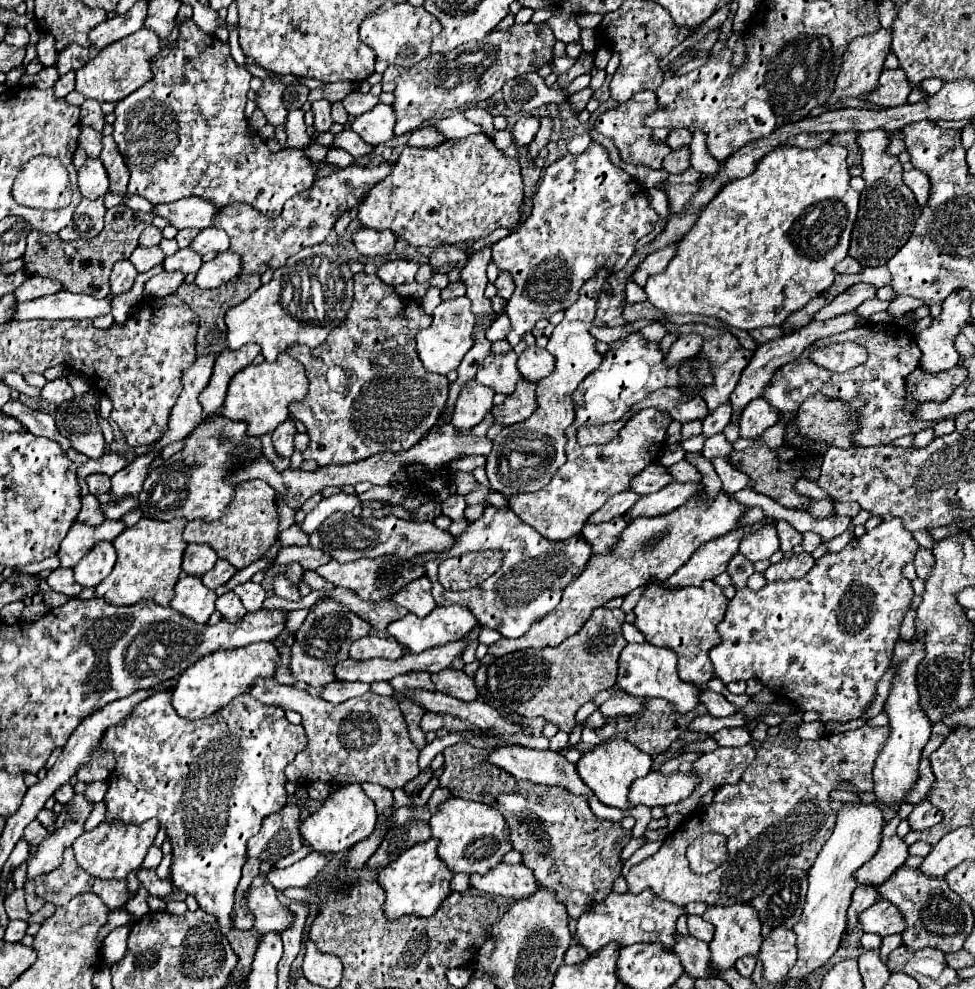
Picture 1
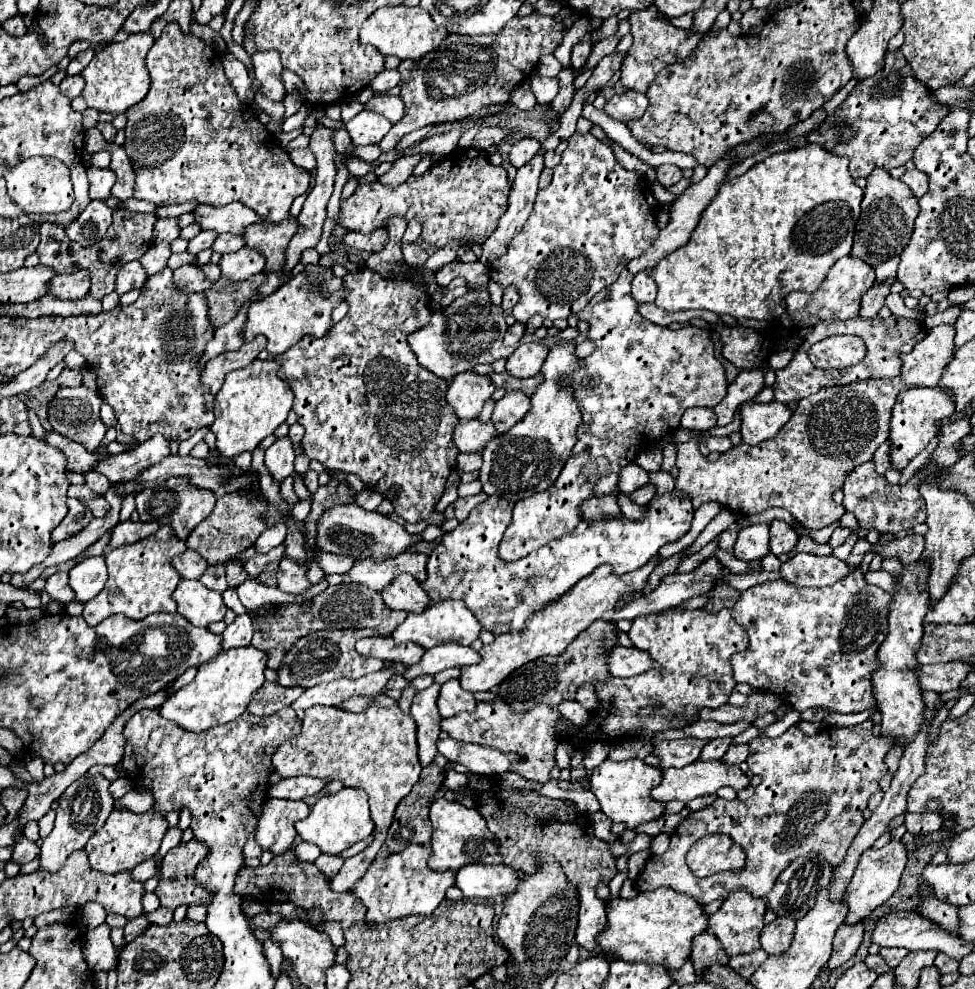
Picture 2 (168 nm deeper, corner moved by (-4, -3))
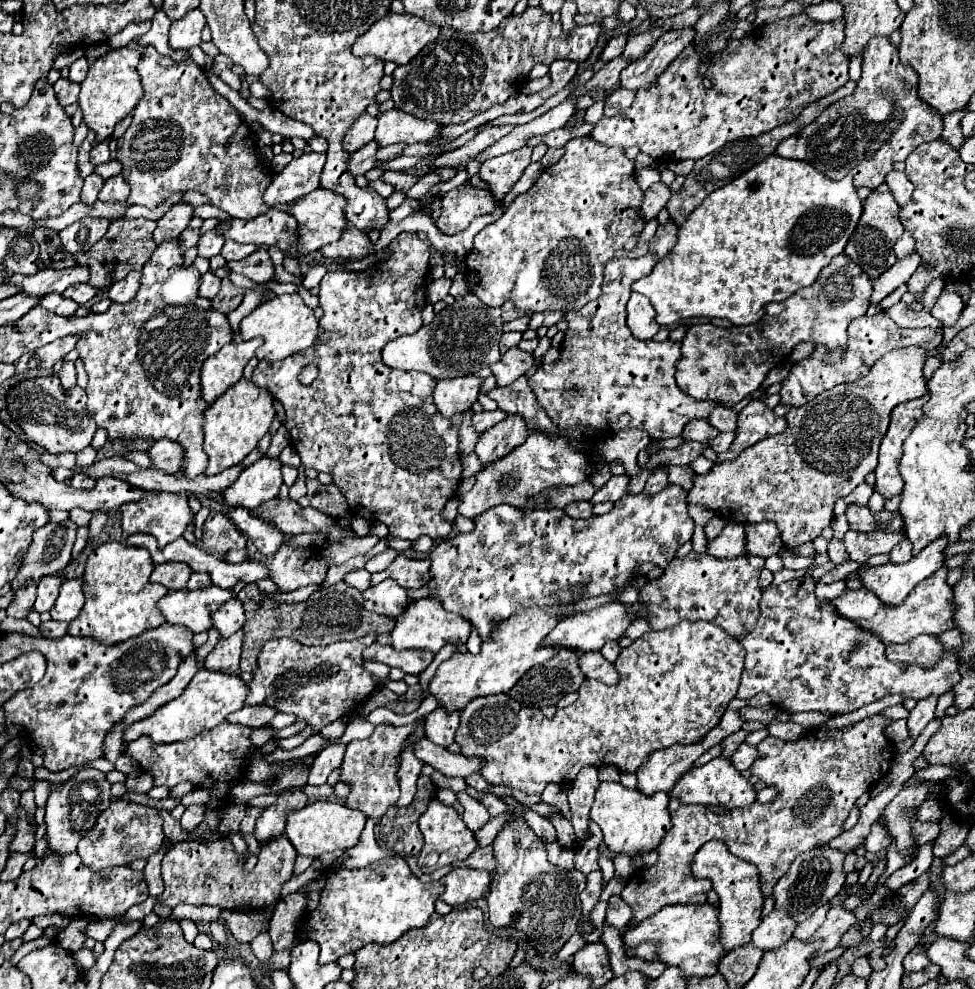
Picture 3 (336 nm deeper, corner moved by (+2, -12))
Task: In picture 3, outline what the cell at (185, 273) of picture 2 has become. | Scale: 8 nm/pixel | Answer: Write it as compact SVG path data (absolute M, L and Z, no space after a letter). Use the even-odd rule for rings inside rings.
M207 272L207 274L201 276L201 290L199 290L199 296L211 300L213 296L217 296L219 288L221 288L221 278L217 278L213 272Z

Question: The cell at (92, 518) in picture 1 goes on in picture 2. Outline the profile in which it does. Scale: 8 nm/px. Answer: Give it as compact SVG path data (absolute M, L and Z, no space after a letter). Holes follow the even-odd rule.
M67 499L67 507L69 507L67 517L65 517L65 519L61 521L61 525L51 533L53 543L77 535L77 533L83 531L83 529L89 525L89 521L93 519L93 515L87 511L87 507L85 507L79 499Z

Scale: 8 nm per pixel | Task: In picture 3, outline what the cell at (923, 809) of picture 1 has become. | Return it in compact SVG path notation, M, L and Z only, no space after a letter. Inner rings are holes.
M915 820L911 824L911 830L913 830L913 836L915 836L917 844L921 846L921 844L927 844L927 842L933 842L939 836L941 828L939 828L939 822L933 822L933 820L929 820L929 822Z

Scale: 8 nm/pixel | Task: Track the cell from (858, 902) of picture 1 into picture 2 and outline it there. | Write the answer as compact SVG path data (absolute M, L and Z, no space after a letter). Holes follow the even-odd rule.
M863 921L853 925L843 923L833 941L833 955L829 959L829 967L835 969L843 965L857 951L857 947L861 945L861 939L863 939Z

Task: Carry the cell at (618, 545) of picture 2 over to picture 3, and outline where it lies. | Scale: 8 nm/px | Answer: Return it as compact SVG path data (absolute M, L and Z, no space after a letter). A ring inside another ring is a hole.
M667 484L667 488L655 496L625 496L625 500L615 502L611 512L587 520L575 520L557 508L521 512L513 506L495 506L483 516L473 518L473 522L473 532L443 540L431 552L431 582L427 586L449 612L465 616L473 628L479 630L481 640L487 640L489 632L521 608L546 608L560 596L561 600L569 600L569 596L577 596L575 588L581 586L584 590L579 593L578 600L609 594L631 580L633 568L643 562L653 562L655 566L665 568L675 558L679 546L691 540L695 528L693 518L687 512L687 494L675 484Z

